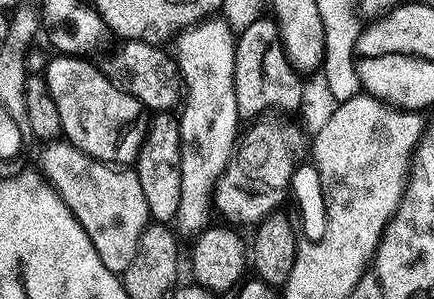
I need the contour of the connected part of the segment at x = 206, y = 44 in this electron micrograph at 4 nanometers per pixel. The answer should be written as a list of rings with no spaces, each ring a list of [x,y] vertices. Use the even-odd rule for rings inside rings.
[[[206,18],[182,31],[176,37],[177,52],[175,59],[183,85],[185,105],[179,111],[179,134],[181,135],[181,189],[179,190],[179,214],[175,224],[178,229],[196,234],[210,227],[209,212],[213,187],[218,177],[229,165],[229,159],[235,155],[235,145],[239,140],[239,117],[235,102],[235,52],[237,36],[225,18]]]

